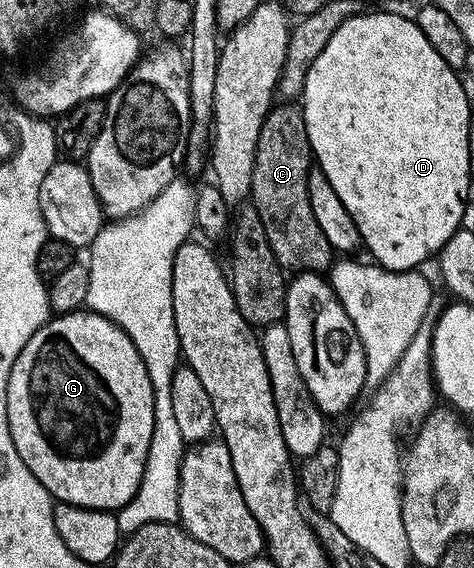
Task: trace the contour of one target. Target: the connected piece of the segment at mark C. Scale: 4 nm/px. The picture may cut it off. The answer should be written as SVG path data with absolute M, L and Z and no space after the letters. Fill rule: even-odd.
M292 102L275 105L264 118L259 134L249 197L258 212L275 260L284 258L284 254L280 254L284 246L292 246L292 254L296 254L296 266L290 272L294 274L324 274L331 269L334 261L333 248L320 229L309 202L307 178L311 167L312 157L303 109ZM284 210L296 210L296 234L284 234L284 226L276 222L276 214L284 214ZM284 238L288 238L288 242L284 242Z

